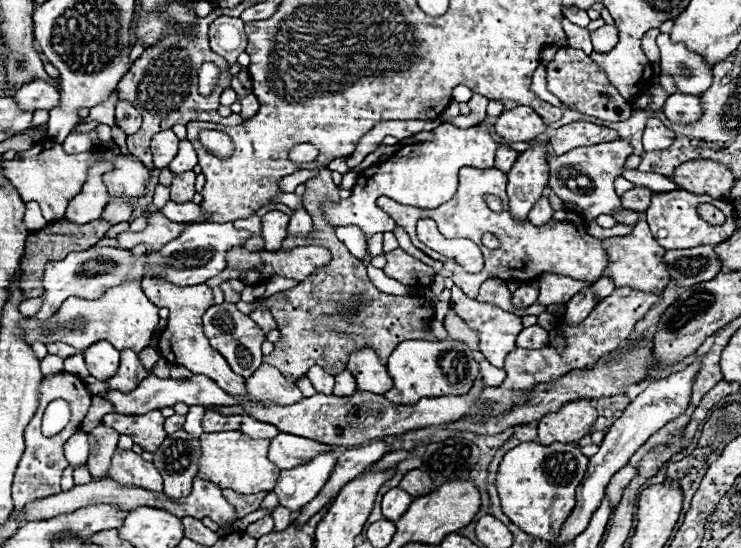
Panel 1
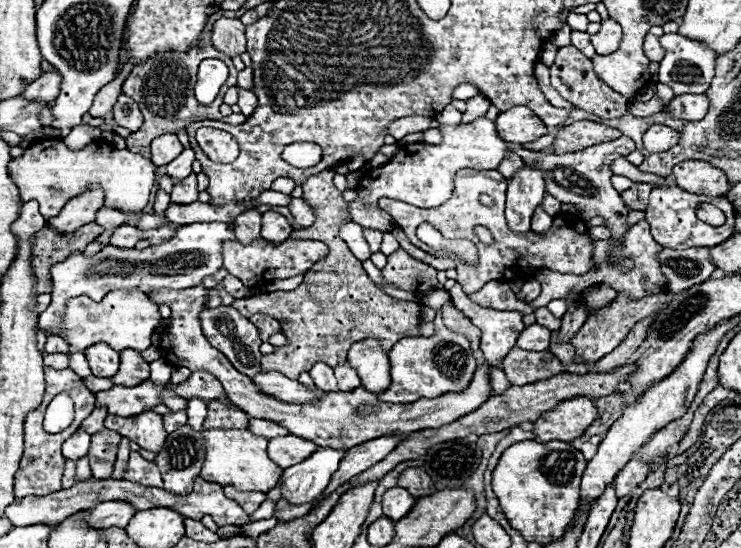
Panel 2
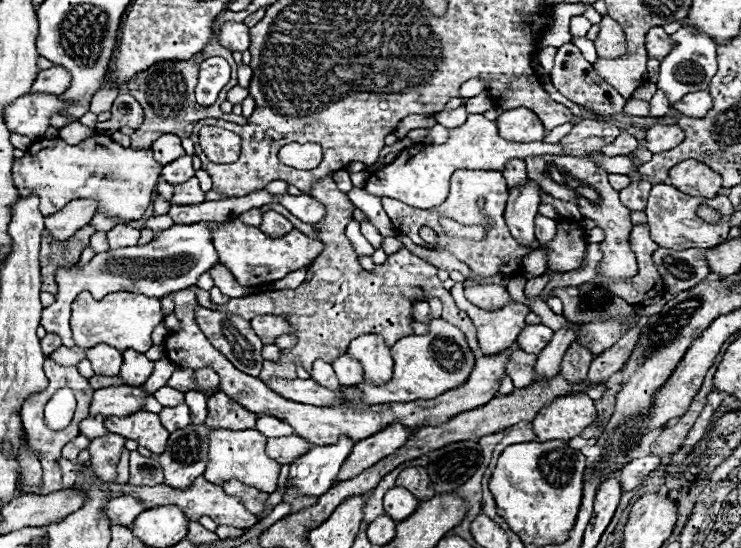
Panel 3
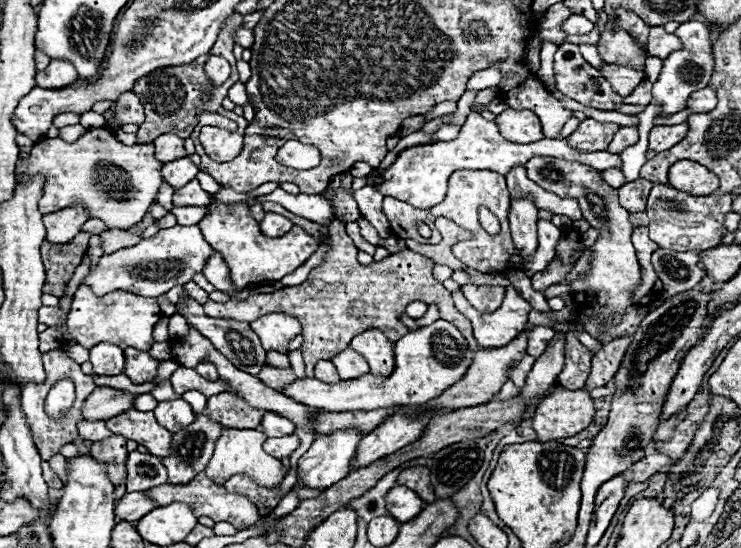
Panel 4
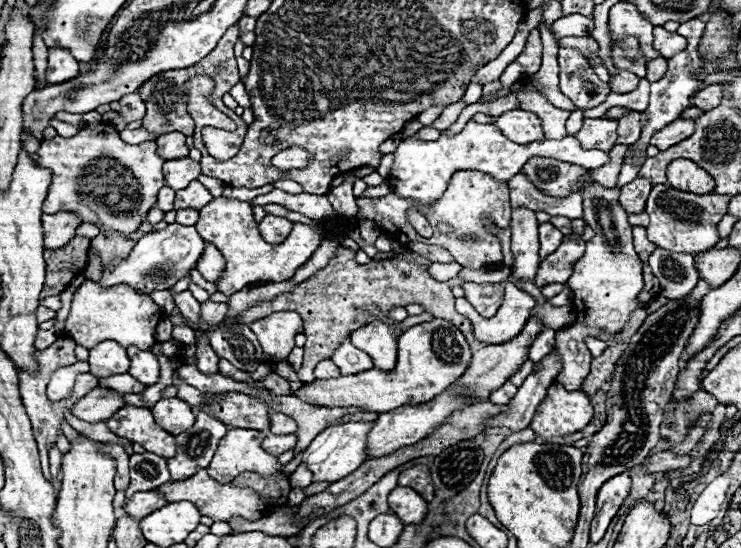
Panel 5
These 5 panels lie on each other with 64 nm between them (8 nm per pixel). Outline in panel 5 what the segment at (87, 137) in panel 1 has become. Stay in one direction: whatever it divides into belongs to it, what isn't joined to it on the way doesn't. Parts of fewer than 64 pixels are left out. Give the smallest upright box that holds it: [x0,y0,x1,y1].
[50,118,80,138]

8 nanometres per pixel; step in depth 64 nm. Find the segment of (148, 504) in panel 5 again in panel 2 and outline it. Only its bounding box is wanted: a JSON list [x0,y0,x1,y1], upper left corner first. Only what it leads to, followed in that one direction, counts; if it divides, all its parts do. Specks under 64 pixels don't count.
[84,502,136,530]

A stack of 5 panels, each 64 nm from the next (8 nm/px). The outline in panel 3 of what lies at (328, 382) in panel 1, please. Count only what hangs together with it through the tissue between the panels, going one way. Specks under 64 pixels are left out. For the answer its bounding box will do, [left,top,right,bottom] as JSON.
[310,360,340,390]

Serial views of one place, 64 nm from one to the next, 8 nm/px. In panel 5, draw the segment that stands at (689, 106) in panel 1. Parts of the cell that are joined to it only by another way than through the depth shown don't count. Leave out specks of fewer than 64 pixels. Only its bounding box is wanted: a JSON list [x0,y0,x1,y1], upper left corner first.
[694,84,722,112]

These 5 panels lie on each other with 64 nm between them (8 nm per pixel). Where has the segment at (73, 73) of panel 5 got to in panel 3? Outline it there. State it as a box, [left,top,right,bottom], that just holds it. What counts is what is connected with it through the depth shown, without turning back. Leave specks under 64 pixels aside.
[30,66,70,94]

